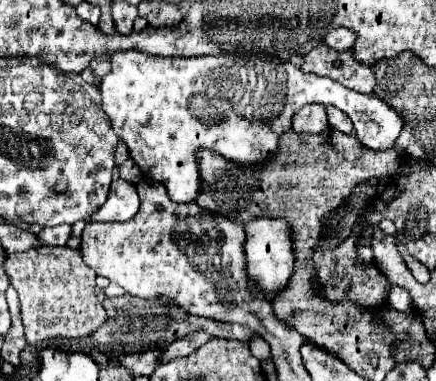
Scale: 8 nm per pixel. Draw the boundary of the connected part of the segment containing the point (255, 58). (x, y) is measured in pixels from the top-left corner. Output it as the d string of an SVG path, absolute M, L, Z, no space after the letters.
M123 51L111 57L111 71L103 77L101 95L103 109L111 119L117 137L127 145L131 159L139 165L145 177L159 181L177 203L191 203L199 193L199 167L195 151L199 147L213 149L215 153L241 163L261 163L277 151L279 135L291 129L291 117L303 105L319 103L333 105L347 113L355 125L359 143L369 149L391 149L405 125L403 117L377 97L355 93L333 79L303 73L299 67L271 59L265 55L207 55L207 57L159 57L141 51Z

